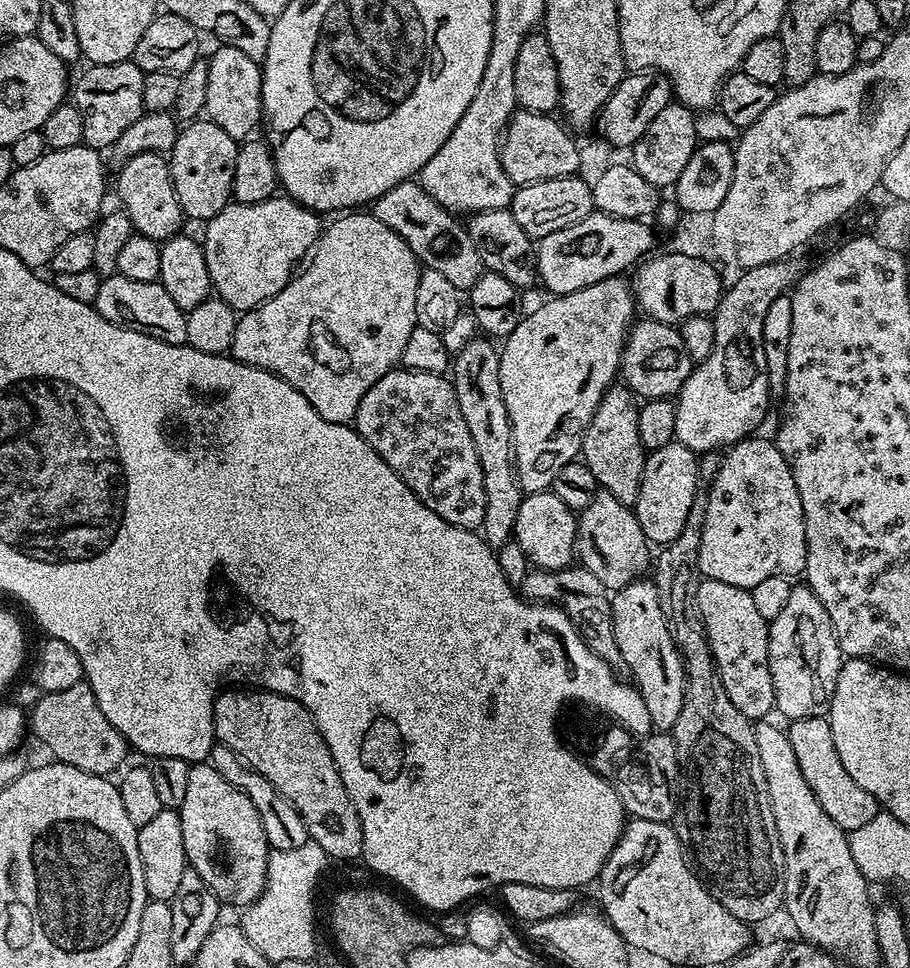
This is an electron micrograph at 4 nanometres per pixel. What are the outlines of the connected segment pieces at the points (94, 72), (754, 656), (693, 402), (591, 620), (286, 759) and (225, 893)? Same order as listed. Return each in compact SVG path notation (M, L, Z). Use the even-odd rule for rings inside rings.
M131 60L113 64L93 64L85 67L80 77L75 77L70 92L71 103L76 105L78 114L82 114L83 143L97 150L111 149L112 144L122 136L138 118L145 115L142 102L142 82L144 72Z
M701 579L698 586L698 610L710 642L716 669L730 694L730 702L742 710L748 720L760 722L776 707L774 682L770 678L768 657L769 617L764 617L760 604L747 588L730 586L726 582Z
M784 257L781 260L776 260L774 263L763 264L762 266L750 267L743 269L737 276L739 276L734 284L730 284L720 297L719 306L712 313L712 325L714 326L714 346L711 347L710 354L706 359L699 361L692 369L692 373L688 375L686 382L683 383L683 388L676 397L675 403L675 432L674 437L677 443L680 443L697 454L703 454L706 452L717 451L735 444L739 440L747 439L748 436L753 435L758 429L756 429L764 420L770 401L772 401L772 395L769 388L768 376L767 376L767 364L765 362L764 355L761 354L763 348L762 338L762 324L764 324L764 315L770 307L772 300L785 295L790 289L795 287L800 277L804 275L806 271L805 264L796 260L797 257ZM752 354L755 354L756 364L750 358Z
M582 566L559 568L553 572L545 568L532 568L522 580L518 591L526 600L541 604L554 604L561 608L570 618L570 622L576 628L576 633L580 635L582 642L586 642L586 646L590 646L590 650L594 650L594 654L598 654L598 658L605 660L611 666L613 672L617 674L625 671L626 658L622 658L622 650L618 650L618 642L614 642L612 596L609 589L604 588L602 582L598 582L598 578L594 578L594 574L590 574L590 570L586 570Z
M232 686L227 690L221 691L219 695L212 701L212 723L211 731L214 733L215 739L219 743L230 746L230 750L234 750L240 755L248 767L253 768L258 774L262 774L262 778L266 778L270 782L270 786L274 786L274 790L278 790L278 794L282 794L282 798L286 798L286 802L290 802L290 806L294 806L294 810L298 810L298 814L302 818L302 822L306 826L309 837L317 844L322 846L324 853L333 861L336 860L357 860L359 861L364 854L365 844L362 842L362 822L358 810L354 810L354 802L350 802L350 794L346 794L346 786L342 786L342 774L338 774L338 766L334 762L334 758L330 754L330 746L326 746L326 742L322 738L320 731L316 729L316 723L311 714L306 711L304 705L296 700L292 700L289 696L283 696L277 692L265 692L263 690L241 690L239 687Z
M196 762L191 765L189 770L186 796L183 798L178 811L180 813L180 821L182 822L182 842L186 850L186 858L188 859L190 867L198 874L198 878L202 878L202 882L206 882L206 886L215 894L221 905L240 904L239 906L247 906L254 903L260 896L261 890L264 889L268 853L270 851L270 845L266 838L266 830L262 830L262 818L258 818L258 810L254 810L254 802L250 802L250 798L246 798L246 794L242 794L242 790L230 786L230 782L226 782L226 778L222 778L222 774L218 774L218 770L214 770L211 763Z

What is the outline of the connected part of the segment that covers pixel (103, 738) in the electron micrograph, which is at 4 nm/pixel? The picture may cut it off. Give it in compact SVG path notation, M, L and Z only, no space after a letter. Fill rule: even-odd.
M88 683L46 692L39 698L32 712L30 708L30 732L56 755L53 757L59 763L78 766L78 770L86 770L86 774L106 777L111 777L125 763L124 755L130 752L130 745L121 732L110 726L110 718L102 714L102 706L98 706L98 698L94 698L94 690Z

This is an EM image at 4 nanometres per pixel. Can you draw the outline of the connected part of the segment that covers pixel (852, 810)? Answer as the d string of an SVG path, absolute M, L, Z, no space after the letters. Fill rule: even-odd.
M807 716L791 721L786 731L790 738L790 747L798 758L798 766L802 766L802 775L806 782L810 782L810 790L822 802L822 810L838 822L838 826L851 834L858 830L858 826L866 826L870 818L874 818L878 811L876 800L850 774L846 774L846 766L842 766L842 758L838 758L838 749L834 747L834 734L830 730L827 719L823 716Z

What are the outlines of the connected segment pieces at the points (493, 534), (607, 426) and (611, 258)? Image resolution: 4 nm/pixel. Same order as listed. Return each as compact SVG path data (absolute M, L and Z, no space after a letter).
M474 338L466 342L451 361L450 379L458 398L458 410L462 410L462 418L466 418L466 430L470 430L470 438L474 438L474 450L478 450L478 462L482 466L482 482L486 490L482 535L489 547L499 548L511 539L515 531L522 490L516 481L512 431L502 402L502 384L498 382L500 348L492 344L495 343L488 338Z
M613 383L604 392L602 402L598 402L598 410L594 410L594 418L590 418L584 440L580 443L583 462L590 466L590 474L594 474L597 485L603 491L614 494L618 502L629 506L635 505L638 498L646 455L639 441L638 420L638 404L633 392L623 383Z
M594 210L586 218L554 234L539 237L535 245L536 275L539 283L544 283L548 294L565 296L574 294L574 290L594 286L611 276L627 273L655 249L652 247L656 244L656 236L648 224L651 223L630 218L614 218L610 214Z

